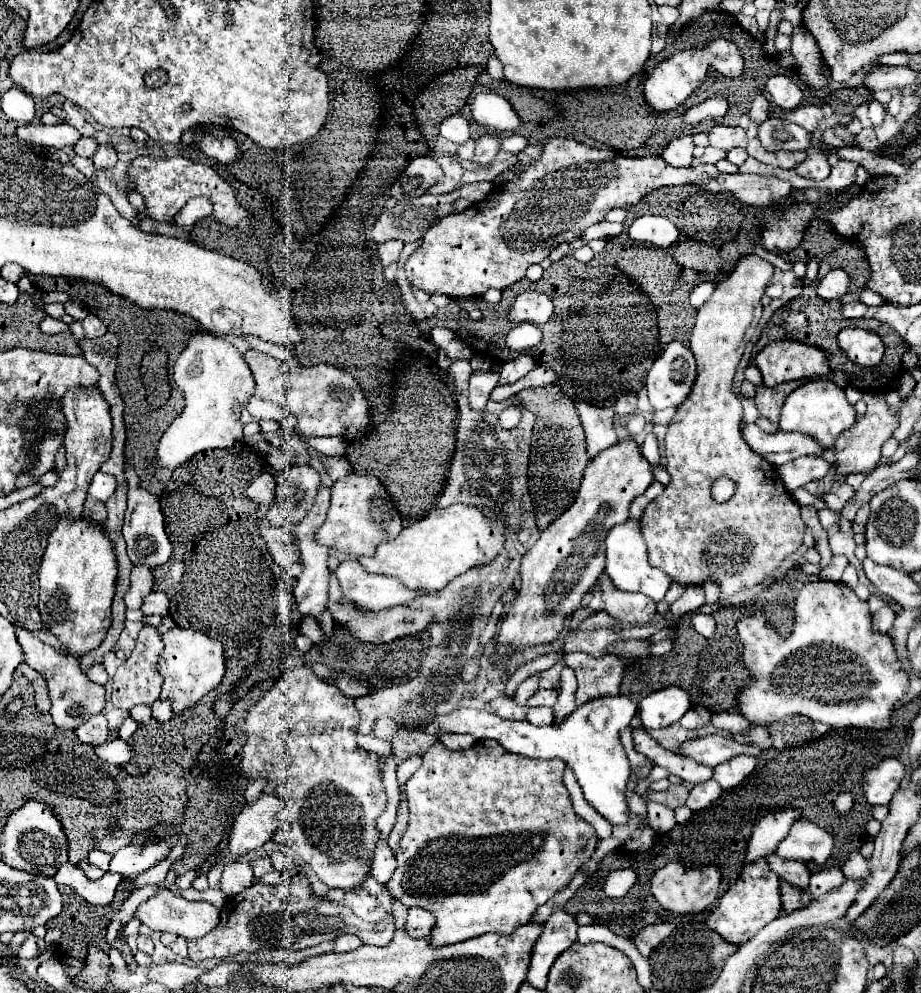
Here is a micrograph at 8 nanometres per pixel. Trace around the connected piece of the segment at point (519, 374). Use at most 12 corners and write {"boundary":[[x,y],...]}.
{"boundary":[[527,352],[503,364],[499,384],[513,384],[539,360]]}

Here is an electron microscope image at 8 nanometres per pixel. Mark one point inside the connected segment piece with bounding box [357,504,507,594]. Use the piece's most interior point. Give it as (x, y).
(448, 541)

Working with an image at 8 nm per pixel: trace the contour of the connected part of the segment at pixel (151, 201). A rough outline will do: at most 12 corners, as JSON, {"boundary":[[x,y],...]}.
{"boundary":[[183,156],[135,158],[129,182],[145,216],[173,222],[195,196],[239,224],[231,186]]}

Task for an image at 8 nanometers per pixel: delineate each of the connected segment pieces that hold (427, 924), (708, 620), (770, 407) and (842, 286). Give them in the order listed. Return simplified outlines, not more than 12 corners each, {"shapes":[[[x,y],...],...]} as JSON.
{"shapes":[[[409,908],[407,934],[425,938],[435,918],[425,908]],[[695,612],[691,624],[701,636],[711,638],[715,620],[709,614]],[[803,382],[757,386],[759,412],[779,422],[783,400]],[[833,270],[815,286],[819,298],[841,300],[849,278]]]}

